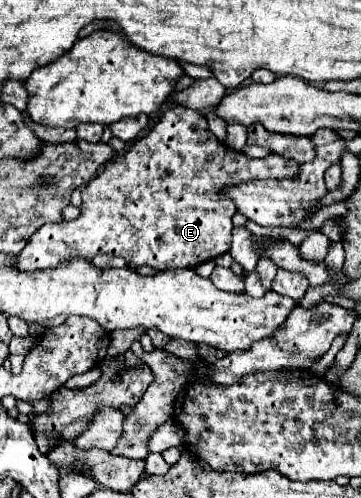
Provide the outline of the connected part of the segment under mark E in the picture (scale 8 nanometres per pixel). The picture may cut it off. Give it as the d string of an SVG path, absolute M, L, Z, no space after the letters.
M181 106L167 108L147 136L137 138L127 146L131 148L123 150L111 162L107 162L105 168L81 190L83 206L79 218L39 228L31 236L31 242L27 242L27 246L21 250L21 254L17 254L17 268L43 270L53 268L73 256L85 256L91 260L99 252L123 256L127 260L127 266L131 268L195 268L197 264L213 260L229 252L231 248L231 218L237 212L237 206L223 194L223 188L251 180L297 178L299 174L299 164L279 154L269 154L267 158L253 160L243 152L227 148L209 130L205 114Z

